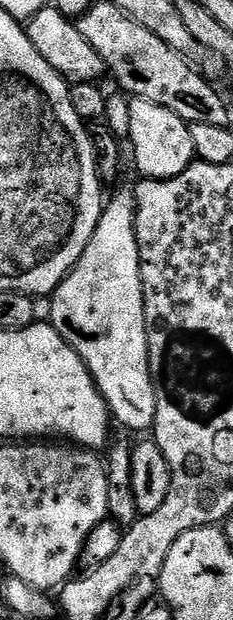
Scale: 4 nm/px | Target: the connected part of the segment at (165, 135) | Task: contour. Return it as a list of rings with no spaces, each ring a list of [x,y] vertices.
[[[130,100],[130,134],[128,143],[134,147],[134,164],[148,180],[167,180],[184,174],[190,164],[195,163],[190,125],[172,110],[156,102]]]

